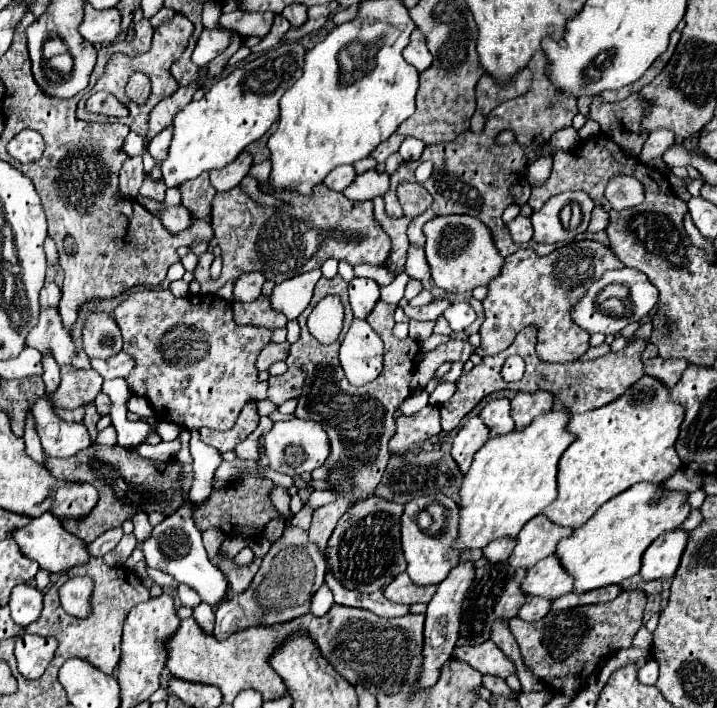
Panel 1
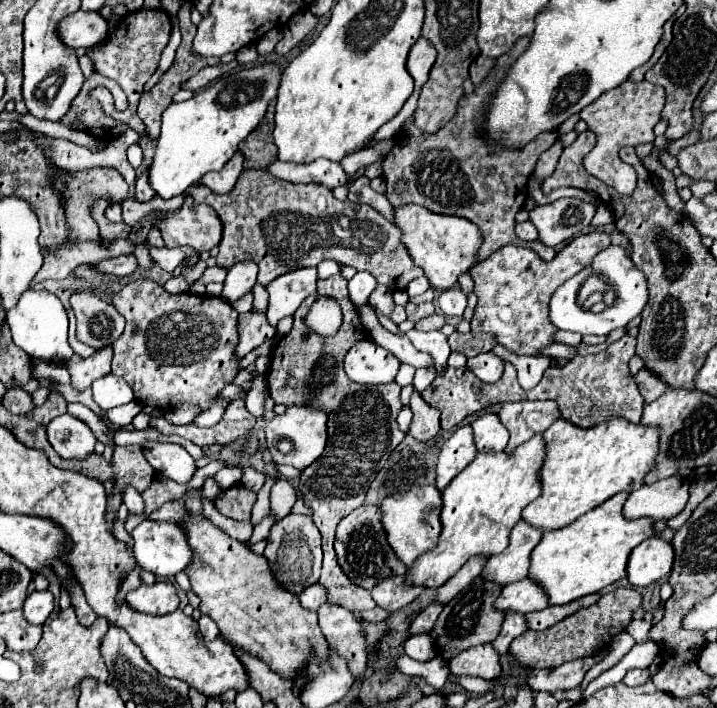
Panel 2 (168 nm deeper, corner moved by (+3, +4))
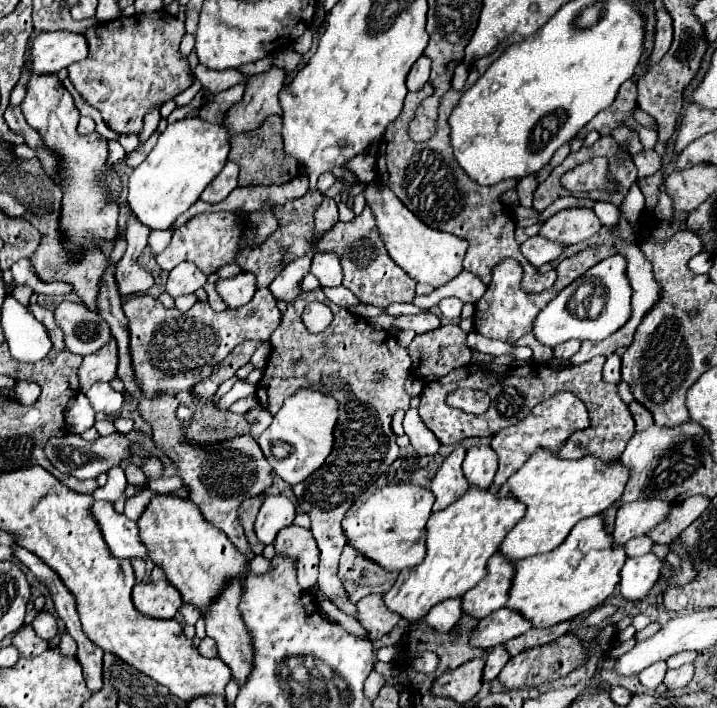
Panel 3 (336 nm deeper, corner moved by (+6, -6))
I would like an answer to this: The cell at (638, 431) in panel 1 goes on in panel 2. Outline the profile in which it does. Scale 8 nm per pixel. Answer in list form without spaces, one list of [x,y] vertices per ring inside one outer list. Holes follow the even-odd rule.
[[[559,418],[543,432],[543,442],[545,460],[539,468],[541,494],[525,506],[521,518],[535,528],[559,530],[611,496],[633,492],[643,484],[645,470],[653,466],[653,454],[657,452],[657,430],[641,430],[641,424],[633,426],[621,418],[581,430]]]

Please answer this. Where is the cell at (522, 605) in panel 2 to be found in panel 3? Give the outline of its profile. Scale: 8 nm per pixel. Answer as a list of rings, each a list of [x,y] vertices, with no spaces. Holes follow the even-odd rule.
[[[506,606],[490,616],[482,618],[470,638],[474,648],[492,650],[498,644],[506,644],[510,638],[520,636],[530,630],[530,620],[522,620],[516,612],[510,612]]]

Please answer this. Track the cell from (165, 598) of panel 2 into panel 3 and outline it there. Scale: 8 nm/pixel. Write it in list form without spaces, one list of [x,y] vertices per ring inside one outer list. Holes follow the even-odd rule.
[[[158,580],[136,584],[132,590],[132,602],[144,616],[174,618],[182,606],[182,596],[168,580]]]

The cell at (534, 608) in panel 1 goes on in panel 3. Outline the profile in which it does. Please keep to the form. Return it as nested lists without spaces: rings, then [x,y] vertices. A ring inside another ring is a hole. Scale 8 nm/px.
[[[506,646],[492,648],[486,658],[486,666],[484,666],[484,680],[496,678],[508,660],[510,660],[510,654],[506,652]]]

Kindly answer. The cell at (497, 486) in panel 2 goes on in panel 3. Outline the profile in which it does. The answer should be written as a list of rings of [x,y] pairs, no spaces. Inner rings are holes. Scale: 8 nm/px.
[[[468,488],[450,508],[432,512],[428,524],[426,524],[426,546],[428,546],[428,554],[424,558],[422,564],[402,570],[396,584],[390,588],[390,592],[384,594],[384,604],[392,610],[398,612],[402,618],[408,618],[410,622],[420,620],[434,604],[446,600],[446,598],[454,598],[454,596],[462,596],[466,594],[470,588],[474,588],[482,576],[486,576],[486,564],[488,558],[498,552],[502,540],[506,538],[506,534],[516,526],[516,522],[524,516],[526,506],[514,498],[514,496],[500,496],[498,488],[488,488],[486,492],[482,492],[480,488]]]

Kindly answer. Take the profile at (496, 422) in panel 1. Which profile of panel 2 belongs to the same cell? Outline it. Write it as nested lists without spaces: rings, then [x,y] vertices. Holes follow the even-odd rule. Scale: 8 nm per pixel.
[[[485,414],[481,418],[477,418],[473,424],[473,440],[477,446],[477,452],[501,452],[505,450],[507,442],[509,442],[509,432],[505,430],[505,426],[501,426],[501,420],[497,418],[497,414]]]

